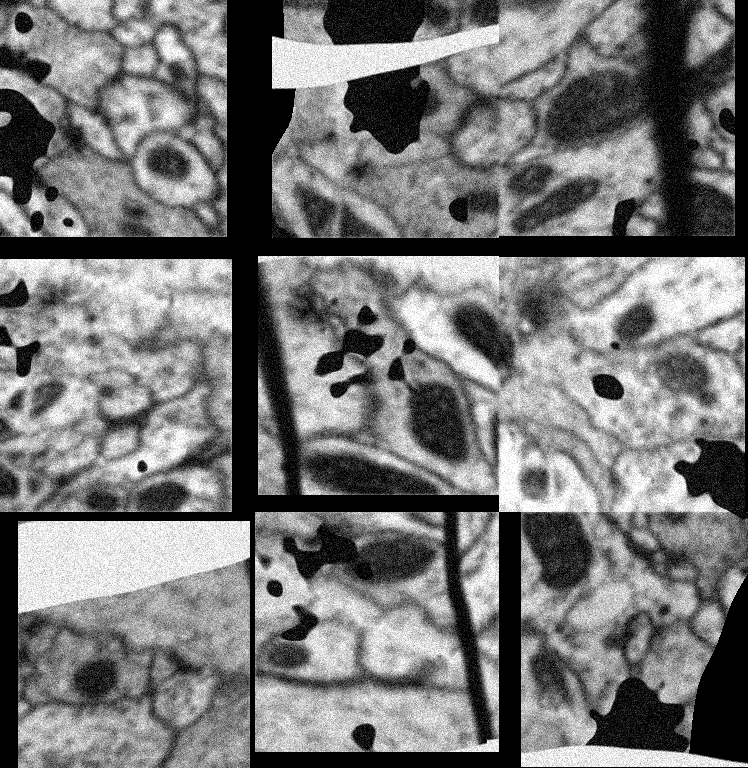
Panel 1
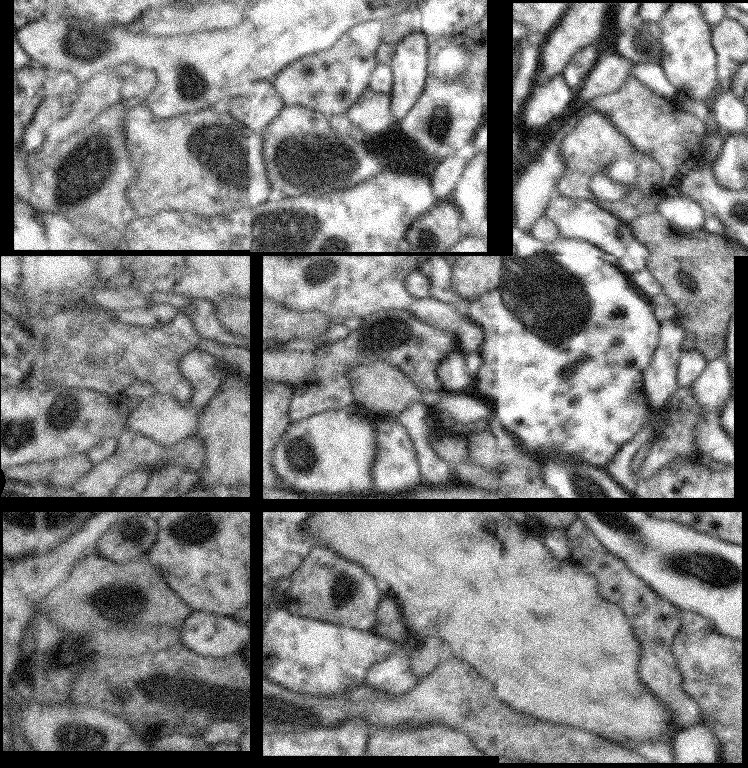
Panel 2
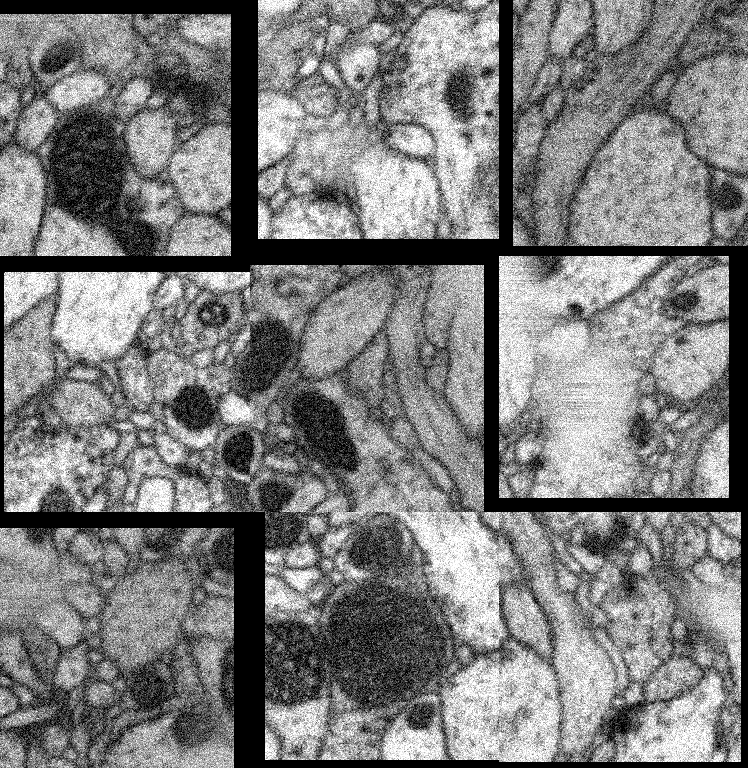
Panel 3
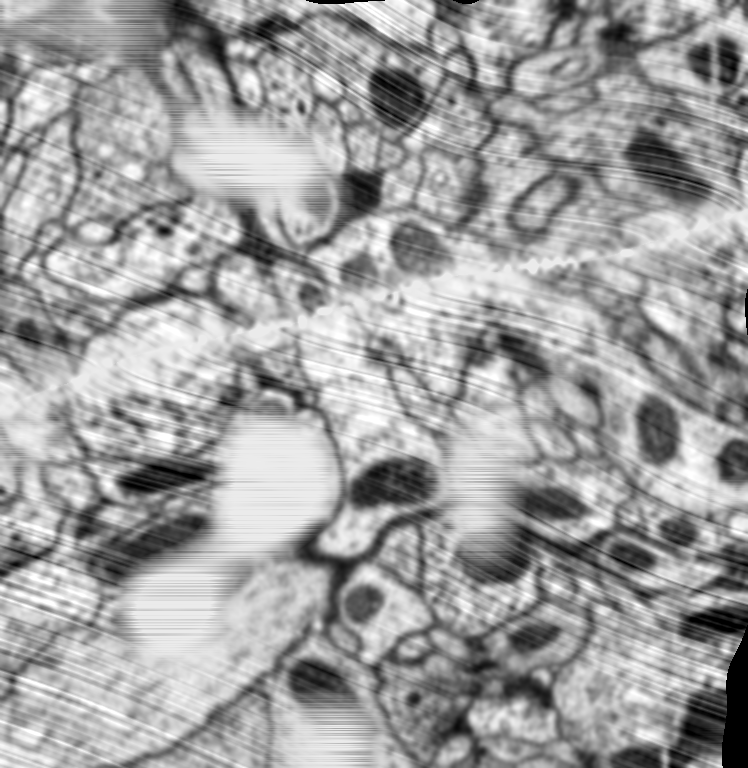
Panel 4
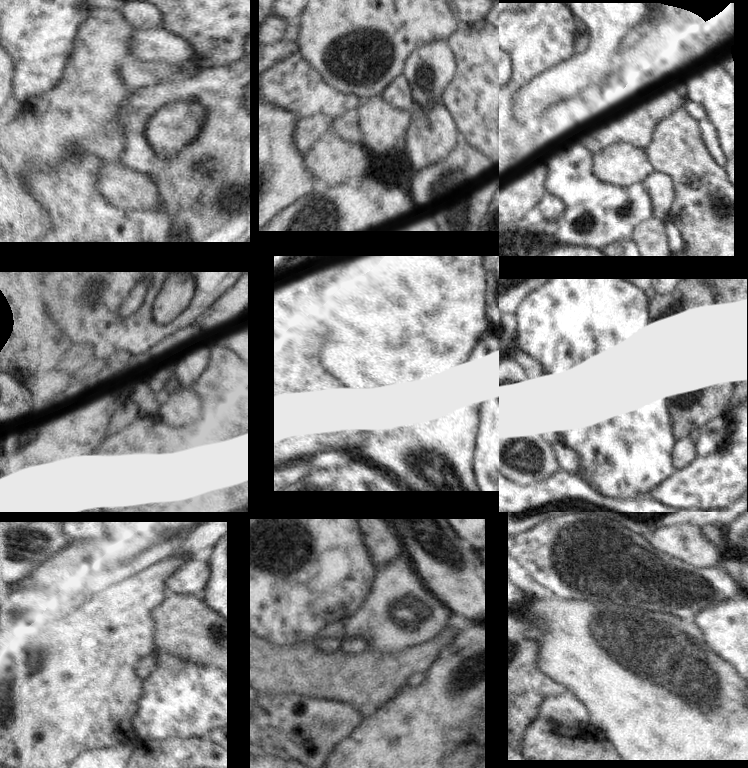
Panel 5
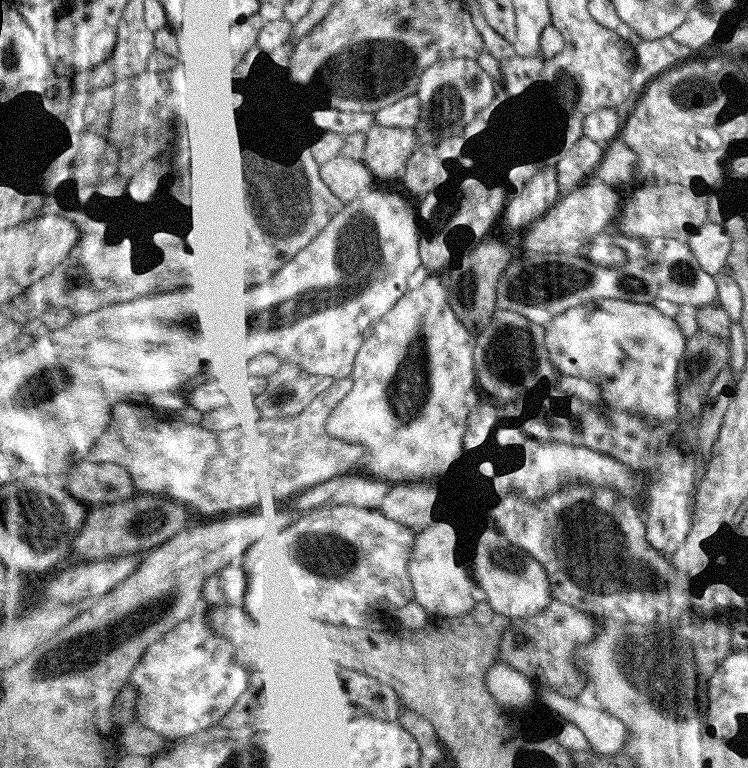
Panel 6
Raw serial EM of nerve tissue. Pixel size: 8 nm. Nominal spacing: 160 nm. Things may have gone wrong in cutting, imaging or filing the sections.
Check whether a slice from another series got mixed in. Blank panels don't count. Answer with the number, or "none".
3

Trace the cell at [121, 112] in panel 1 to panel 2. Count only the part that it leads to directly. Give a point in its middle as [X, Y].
[684, 212]

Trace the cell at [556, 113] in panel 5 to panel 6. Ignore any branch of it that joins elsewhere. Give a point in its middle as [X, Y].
[605, 126]

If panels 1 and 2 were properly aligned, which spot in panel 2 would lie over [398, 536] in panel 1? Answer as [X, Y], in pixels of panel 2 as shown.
[375, 311]

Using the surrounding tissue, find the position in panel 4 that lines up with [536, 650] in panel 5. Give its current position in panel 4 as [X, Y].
[257, 646]

